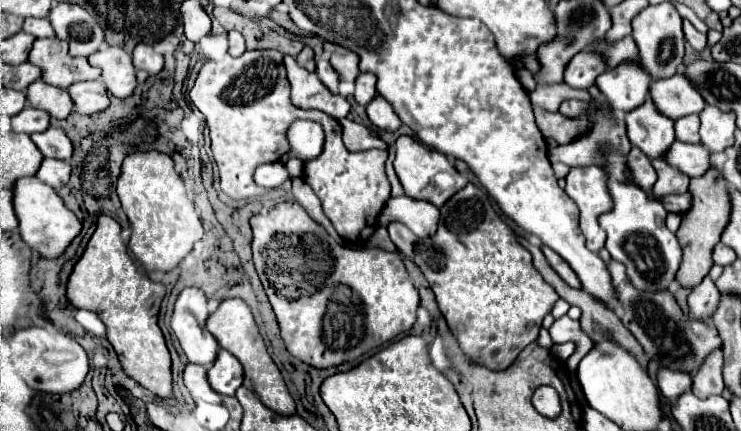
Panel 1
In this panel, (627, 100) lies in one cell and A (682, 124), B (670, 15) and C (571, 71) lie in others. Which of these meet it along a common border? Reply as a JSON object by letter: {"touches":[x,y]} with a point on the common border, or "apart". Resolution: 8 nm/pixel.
{"A":"apart","B":{"touches":[646,71]},"C":{"touches":[599,75]}}

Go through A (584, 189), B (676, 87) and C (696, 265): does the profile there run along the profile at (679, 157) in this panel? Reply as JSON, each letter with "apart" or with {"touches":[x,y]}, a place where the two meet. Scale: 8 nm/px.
{"A":"apart","B":"apart","C":{"touches":[704,172]}}

